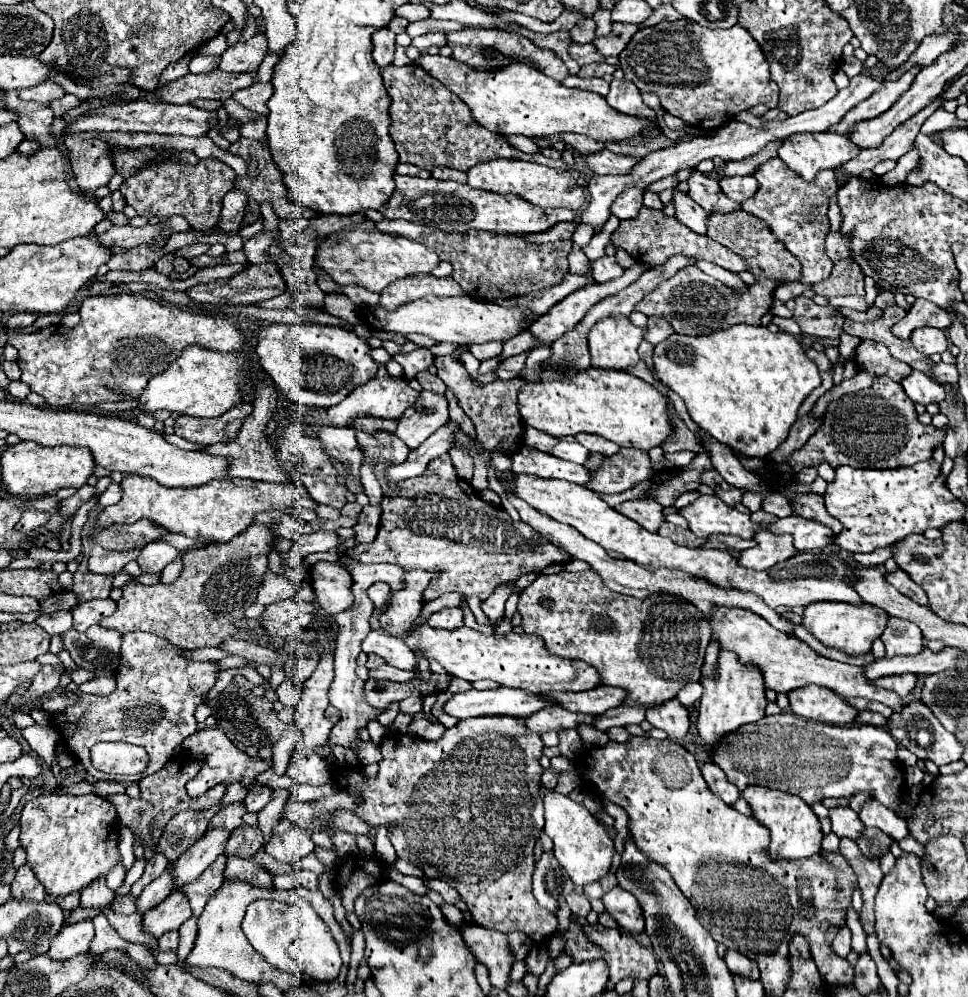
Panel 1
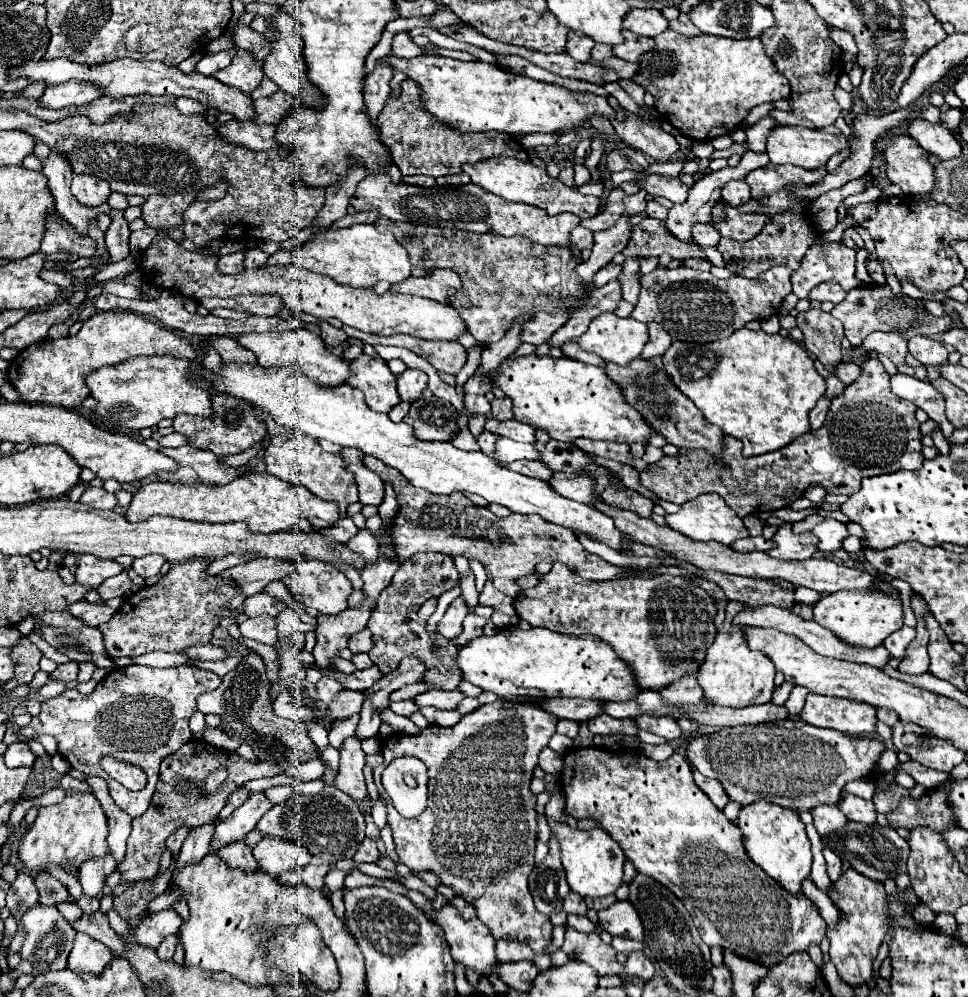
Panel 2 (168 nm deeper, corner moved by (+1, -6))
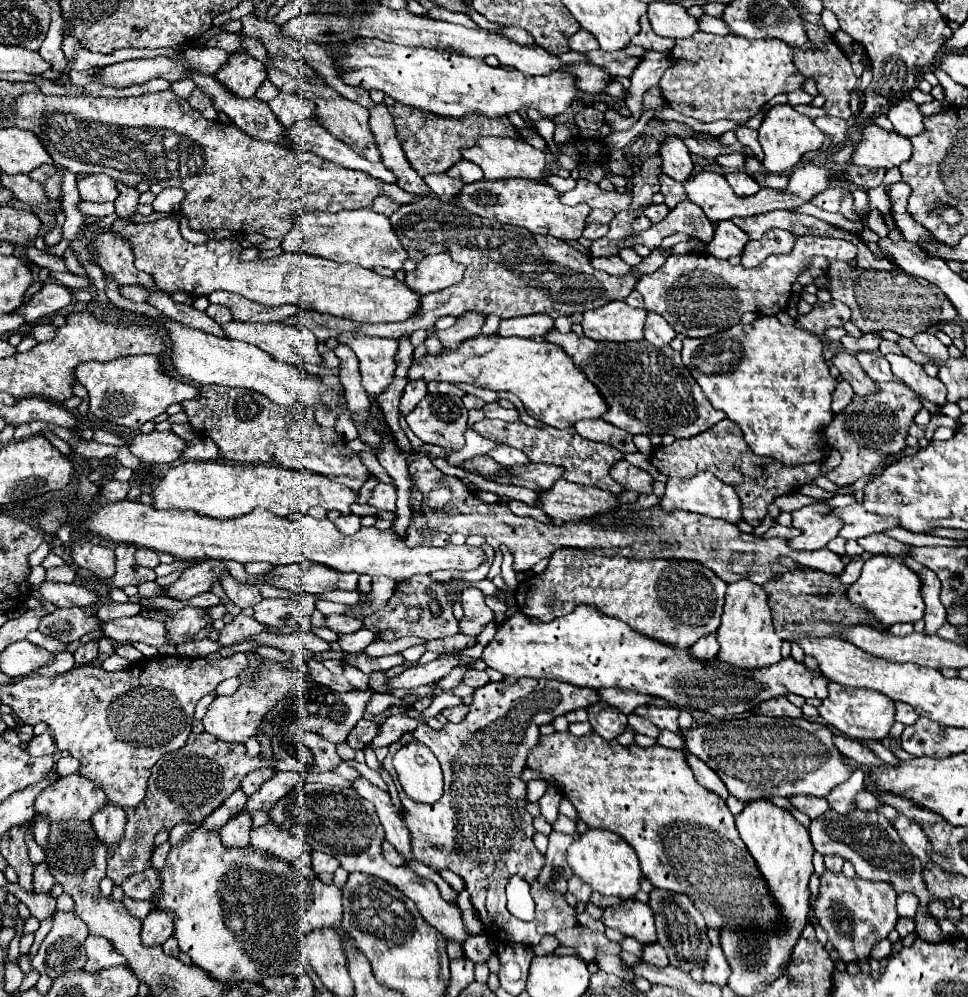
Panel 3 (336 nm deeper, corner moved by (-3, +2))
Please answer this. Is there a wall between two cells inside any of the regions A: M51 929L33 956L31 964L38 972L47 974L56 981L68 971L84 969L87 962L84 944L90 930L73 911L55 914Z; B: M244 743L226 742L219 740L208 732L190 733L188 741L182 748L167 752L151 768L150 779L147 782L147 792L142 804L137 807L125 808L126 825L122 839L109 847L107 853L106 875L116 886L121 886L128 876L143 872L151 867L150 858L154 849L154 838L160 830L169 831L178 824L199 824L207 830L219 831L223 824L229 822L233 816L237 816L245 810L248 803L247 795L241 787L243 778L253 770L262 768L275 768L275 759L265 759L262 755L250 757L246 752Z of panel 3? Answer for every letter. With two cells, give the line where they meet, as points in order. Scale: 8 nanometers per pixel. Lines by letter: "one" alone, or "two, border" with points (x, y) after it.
A: one
B: two, border (240, 787), (214, 809), (201, 824)

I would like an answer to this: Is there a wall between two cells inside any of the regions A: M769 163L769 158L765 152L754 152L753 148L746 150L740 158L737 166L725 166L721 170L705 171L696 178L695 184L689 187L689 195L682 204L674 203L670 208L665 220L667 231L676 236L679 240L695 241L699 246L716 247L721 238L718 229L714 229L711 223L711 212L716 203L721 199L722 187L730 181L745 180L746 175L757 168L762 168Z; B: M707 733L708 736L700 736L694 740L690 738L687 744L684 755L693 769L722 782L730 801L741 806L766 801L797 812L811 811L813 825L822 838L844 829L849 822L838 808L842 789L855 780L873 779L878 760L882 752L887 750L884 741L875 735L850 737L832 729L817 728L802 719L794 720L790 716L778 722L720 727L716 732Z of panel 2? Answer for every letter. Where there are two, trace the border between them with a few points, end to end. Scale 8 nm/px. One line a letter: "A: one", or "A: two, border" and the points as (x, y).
A: two, border (710, 223), (696, 222), (690, 229), (693, 240)
B: two, border (837, 804), (821, 804), (810, 810)

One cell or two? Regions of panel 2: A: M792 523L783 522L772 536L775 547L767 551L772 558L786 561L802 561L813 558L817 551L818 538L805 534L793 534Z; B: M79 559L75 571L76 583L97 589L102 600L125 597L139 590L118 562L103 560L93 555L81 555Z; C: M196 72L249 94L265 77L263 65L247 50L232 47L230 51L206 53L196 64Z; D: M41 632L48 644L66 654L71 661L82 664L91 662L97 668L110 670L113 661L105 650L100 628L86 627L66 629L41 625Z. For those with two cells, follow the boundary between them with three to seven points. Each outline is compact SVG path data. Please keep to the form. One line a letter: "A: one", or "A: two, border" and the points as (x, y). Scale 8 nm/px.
A: one
B: two, border (124, 571), (111, 575), (96, 588)
C: two, border (237, 49), (231, 61), (221, 69), (218, 69), (213, 75)
D: one

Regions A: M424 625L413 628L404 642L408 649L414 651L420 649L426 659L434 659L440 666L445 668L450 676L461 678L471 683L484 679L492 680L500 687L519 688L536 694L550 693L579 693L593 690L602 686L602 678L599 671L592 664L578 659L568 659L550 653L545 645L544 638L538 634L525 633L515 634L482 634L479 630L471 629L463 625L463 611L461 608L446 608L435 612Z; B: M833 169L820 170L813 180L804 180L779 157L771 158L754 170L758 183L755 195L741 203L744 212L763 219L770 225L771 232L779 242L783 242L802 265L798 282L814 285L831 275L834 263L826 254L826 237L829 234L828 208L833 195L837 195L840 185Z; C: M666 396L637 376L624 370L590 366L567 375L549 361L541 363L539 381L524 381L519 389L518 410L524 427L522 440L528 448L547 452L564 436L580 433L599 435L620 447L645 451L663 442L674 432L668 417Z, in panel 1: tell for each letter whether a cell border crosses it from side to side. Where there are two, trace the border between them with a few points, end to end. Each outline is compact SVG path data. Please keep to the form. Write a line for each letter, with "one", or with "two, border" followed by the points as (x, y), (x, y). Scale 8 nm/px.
A: two, border (426, 623), (444, 629), (454, 629), (463, 625)
B: one
C: two, border (524, 425), (531, 425), (556, 438)

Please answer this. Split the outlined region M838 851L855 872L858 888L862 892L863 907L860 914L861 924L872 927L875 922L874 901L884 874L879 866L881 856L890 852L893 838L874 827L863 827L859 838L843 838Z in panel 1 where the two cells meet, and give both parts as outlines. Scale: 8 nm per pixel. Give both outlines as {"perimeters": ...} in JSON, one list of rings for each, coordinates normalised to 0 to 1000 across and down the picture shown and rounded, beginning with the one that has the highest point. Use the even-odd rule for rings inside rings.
{"perimeters":[[[[892,829],[882,845],[893,859],[908,863],[914,855],[919,855],[923,841],[903,829]]],[[[871,841],[868,844],[866,854],[875,863],[883,875],[886,891],[890,895],[892,910],[888,917],[889,927],[894,930],[901,930],[904,925],[903,904],[908,893],[913,877],[908,869],[909,863],[899,862],[892,858],[882,843]]]]}

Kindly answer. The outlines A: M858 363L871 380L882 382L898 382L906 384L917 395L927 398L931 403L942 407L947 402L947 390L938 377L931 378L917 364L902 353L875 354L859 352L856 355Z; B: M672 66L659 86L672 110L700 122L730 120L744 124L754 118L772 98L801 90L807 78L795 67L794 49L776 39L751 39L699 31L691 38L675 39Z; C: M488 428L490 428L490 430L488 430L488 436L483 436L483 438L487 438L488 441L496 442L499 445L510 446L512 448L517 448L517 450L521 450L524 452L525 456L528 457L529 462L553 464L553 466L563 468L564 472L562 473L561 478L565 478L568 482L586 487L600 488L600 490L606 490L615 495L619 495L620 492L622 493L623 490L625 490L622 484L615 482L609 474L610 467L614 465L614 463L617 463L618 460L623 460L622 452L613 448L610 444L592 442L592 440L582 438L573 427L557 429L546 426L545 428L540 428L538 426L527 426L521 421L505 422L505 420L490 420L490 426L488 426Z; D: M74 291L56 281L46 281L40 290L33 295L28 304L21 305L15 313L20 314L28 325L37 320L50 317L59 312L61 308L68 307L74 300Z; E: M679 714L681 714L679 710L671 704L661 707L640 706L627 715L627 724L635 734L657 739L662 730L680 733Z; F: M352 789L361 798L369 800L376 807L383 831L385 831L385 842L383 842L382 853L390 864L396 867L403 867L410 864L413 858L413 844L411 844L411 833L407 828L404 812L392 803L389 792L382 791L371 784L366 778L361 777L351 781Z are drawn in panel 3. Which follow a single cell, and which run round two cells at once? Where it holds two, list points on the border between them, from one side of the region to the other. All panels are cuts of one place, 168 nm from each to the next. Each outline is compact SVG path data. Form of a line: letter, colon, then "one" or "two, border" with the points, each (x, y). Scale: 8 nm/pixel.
A: two, border (885, 355), (892, 373), (899, 380)
B: one
C: one
D: one
E: two, border (632, 713), (646, 717), (660, 731)
F: two, border (385, 841), (399, 853), (404, 863)

